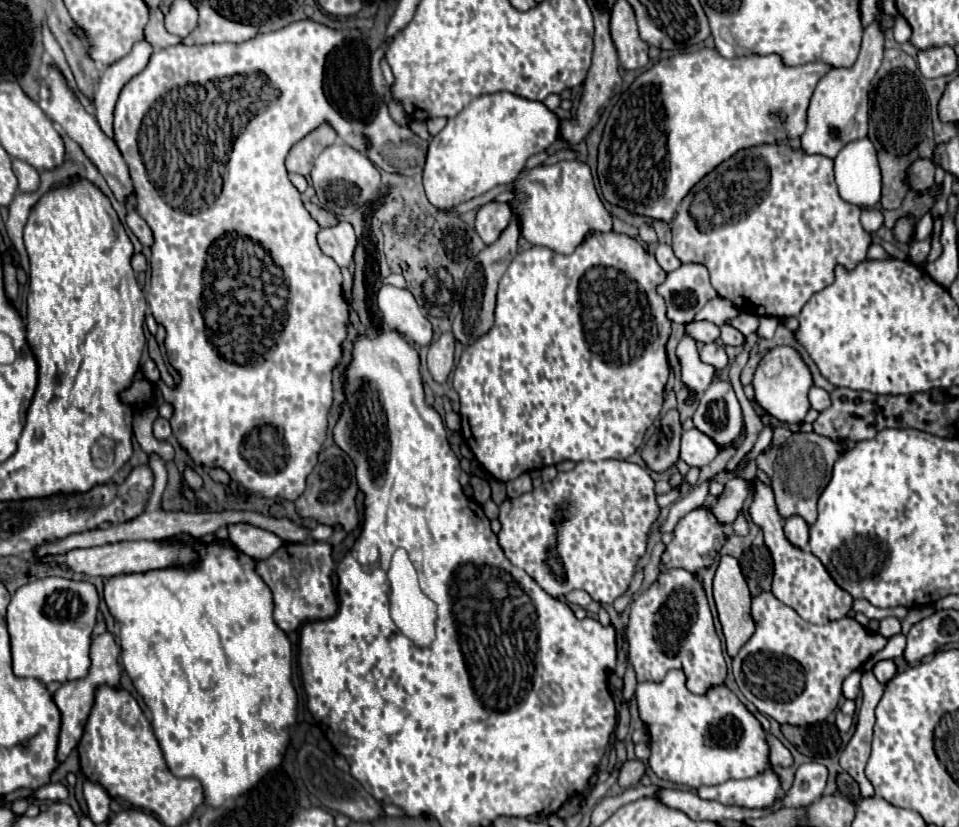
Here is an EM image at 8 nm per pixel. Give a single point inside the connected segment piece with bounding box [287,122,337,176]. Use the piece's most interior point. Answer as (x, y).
(300, 159)

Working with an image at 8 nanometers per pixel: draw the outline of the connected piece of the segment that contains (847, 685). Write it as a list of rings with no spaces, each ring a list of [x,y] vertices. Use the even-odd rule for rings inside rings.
[[[859,670],[851,672],[851,674],[845,678],[842,691],[846,699],[855,700],[855,698],[857,698],[857,694],[859,694],[859,680],[861,680],[861,672],[859,672]]]

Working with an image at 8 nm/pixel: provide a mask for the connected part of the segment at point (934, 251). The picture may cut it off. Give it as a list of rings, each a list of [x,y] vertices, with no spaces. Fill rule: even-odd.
[[[937,218],[937,220],[935,220],[935,228],[933,228],[933,246],[931,246],[931,252],[929,252],[929,256],[927,256],[927,262],[925,262],[925,264],[933,262],[933,260],[935,260],[935,258],[941,254],[939,232],[941,232],[941,218]]]

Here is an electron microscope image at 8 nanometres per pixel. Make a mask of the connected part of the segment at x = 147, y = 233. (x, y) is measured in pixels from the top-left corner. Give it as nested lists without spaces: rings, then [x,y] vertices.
[[[129,208],[127,210],[127,226],[133,230],[133,234],[145,244],[145,246],[151,246],[153,244],[153,234],[147,226],[147,222],[137,214],[137,210]]]

